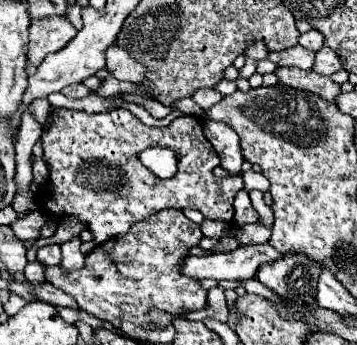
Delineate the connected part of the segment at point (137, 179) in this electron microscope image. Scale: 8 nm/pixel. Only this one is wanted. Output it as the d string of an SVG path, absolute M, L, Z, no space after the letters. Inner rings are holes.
M54 109L54 121L52 125L42 133L42 147L44 147L44 159L48 163L48 185L46 193L40 199L40 207L46 215L54 215L56 219L60 217L76 217L80 219L88 231L94 235L94 243L100 245L116 235L128 233L128 229L134 223L140 223L148 219L150 215L162 211L162 209L198 209L206 219L212 221L226 221L230 223L234 217L234 195L238 189L244 187L242 177L228 177L220 179L214 177L214 167L220 165L218 153L210 145L210 141L202 133L202 121L194 115L180 115L176 117L168 127L156 129L156 127L146 127L140 123L138 117L134 117L130 111L116 109L110 113L84 113L84 111L72 111L72 109ZM150 147L170 147L176 151L178 159L178 175L174 179L154 179L150 171L140 163L138 155Z

